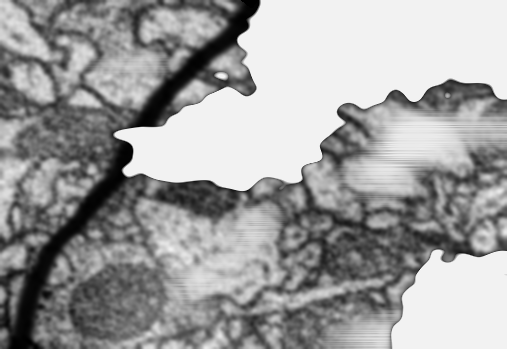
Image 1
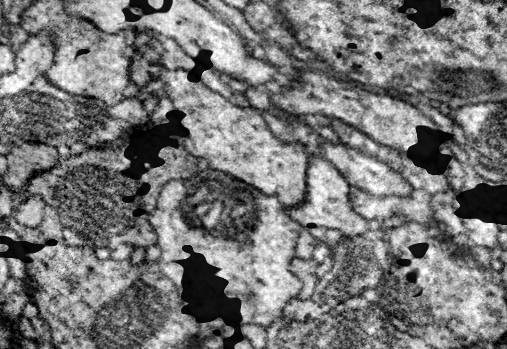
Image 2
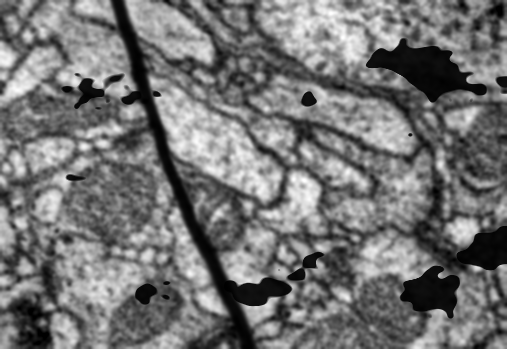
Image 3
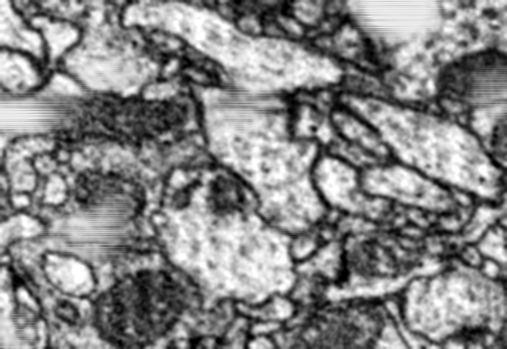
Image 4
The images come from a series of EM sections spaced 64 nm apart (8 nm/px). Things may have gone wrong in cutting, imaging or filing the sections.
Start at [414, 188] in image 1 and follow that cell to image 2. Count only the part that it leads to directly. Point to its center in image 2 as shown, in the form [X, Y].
[361, 171]

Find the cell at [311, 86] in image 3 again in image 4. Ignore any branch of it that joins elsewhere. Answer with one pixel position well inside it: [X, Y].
[444, 151]

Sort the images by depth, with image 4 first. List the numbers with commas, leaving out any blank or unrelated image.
4, 1, 2, 3

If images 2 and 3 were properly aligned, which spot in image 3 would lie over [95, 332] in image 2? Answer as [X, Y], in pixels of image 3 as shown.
[113, 327]

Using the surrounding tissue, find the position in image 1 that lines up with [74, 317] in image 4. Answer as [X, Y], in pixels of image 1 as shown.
[50, 303]

